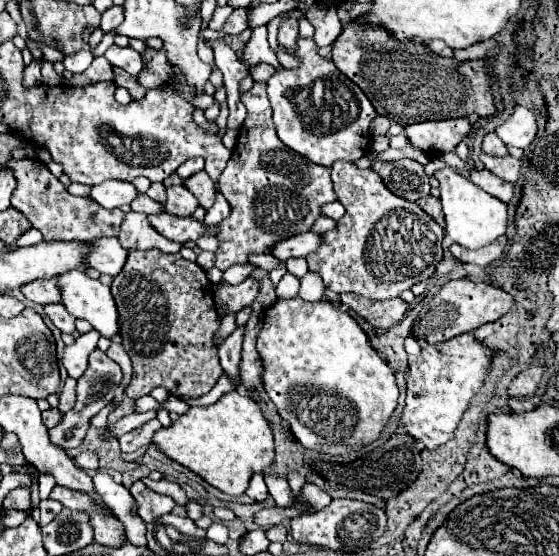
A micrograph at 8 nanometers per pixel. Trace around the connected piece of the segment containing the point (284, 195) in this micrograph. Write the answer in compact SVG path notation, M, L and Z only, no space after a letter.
M253 82L253 88L243 92L241 100L247 108L247 118L239 128L241 134L237 138L231 160L219 176L219 184L217 184L219 192L231 204L231 214L219 224L221 232L217 234L219 250L215 252L217 256L215 266L219 270L227 270L233 264L247 264L249 254L271 254L273 244L279 244L281 240L287 240L289 236L309 232L315 220L321 218L321 206L337 200L333 192L331 176L329 176L331 170L309 162L307 158L299 156L291 148L285 148L285 144L277 138L275 126L271 120L271 104L269 104L265 88L267 88L265 82Z

